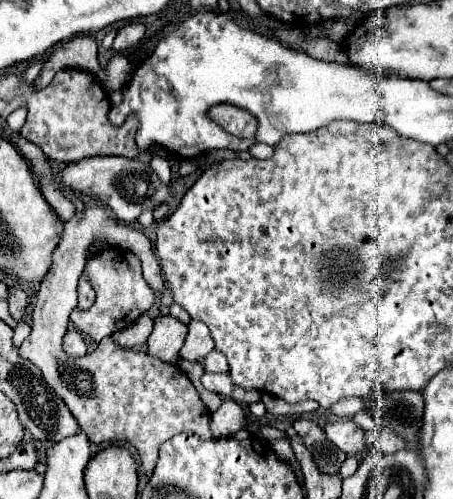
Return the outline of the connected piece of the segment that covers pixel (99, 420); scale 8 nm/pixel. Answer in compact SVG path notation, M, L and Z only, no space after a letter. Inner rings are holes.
M85 199L85 209L65 223L65 233L53 253L53 267L37 291L31 335L19 351L41 369L47 385L63 399L91 443L127 441L137 449L145 475L151 475L157 465L159 447L167 439L183 431L193 431L201 439L213 437L209 429L211 413L199 399L189 377L177 365L159 361L143 351L123 349L115 345L111 337L103 339L93 353L77 359L67 357L61 341L67 331L69 315L77 305L77 283L87 263L87 253L95 241L107 241L109 245L133 251L143 263L143 277L149 285L159 293L165 290L160 263L153 255L151 241L141 231L117 223L99 201Z

